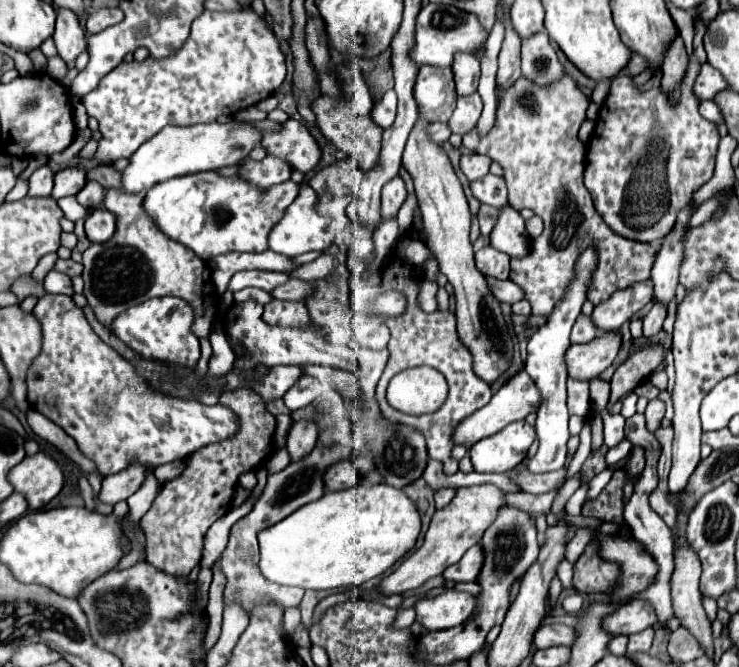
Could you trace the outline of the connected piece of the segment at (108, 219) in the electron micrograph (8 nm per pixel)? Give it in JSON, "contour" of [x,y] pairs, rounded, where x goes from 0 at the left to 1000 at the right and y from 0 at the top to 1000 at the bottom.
{"contour":[[[131,313],[115,325],[118,358],[129,364],[142,364],[156,349],[156,325],[145,313]]]}

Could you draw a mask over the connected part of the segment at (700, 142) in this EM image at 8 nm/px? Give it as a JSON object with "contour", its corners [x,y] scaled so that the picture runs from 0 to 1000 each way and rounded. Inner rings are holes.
{"contour":[[[935,94],[922,130],[922,151],[913,160],[900,151],[894,130],[876,139],[862,139],[854,115],[838,112],[827,121],[827,139],[813,157],[811,178],[794,220],[792,280],[802,295],[808,319],[840,355],[873,364],[894,361],[911,343],[916,316],[930,307],[935,289],[957,274],[965,262],[973,199],[968,193],[968,184],[951,178],[943,166],[946,148],[938,142],[938,121],[943,115],[943,106],[946,97]]]}

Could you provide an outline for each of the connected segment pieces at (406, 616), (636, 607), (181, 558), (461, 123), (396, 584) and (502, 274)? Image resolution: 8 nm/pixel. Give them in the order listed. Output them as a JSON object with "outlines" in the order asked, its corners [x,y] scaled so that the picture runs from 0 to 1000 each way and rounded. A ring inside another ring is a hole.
{"outlines":[[[[551,910],[551,913],[543,913],[537,919],[537,928],[535,928],[535,943],[545,943],[545,940],[556,940],[556,934],[562,931],[564,919],[562,919],[562,910]]],[[[857,901],[840,913],[824,919],[816,931],[816,943],[827,952],[854,952],[865,949],[889,934],[884,913],[870,901]]],[[[337,583],[304,586],[296,604],[313,613],[323,628],[323,643],[318,652],[272,670],[248,688],[250,703],[237,718],[218,727],[204,763],[191,778],[191,793],[199,805],[199,835],[196,841],[221,859],[250,868],[264,847],[272,841],[275,805],[280,793],[299,778],[315,754],[315,739],[323,724],[323,712],[332,706],[350,706],[359,688],[367,688],[372,676],[372,625],[361,616],[353,595]]],[[[637,139],[635,145],[621,145],[618,160],[605,187],[613,199],[629,202],[643,190],[651,166],[654,166],[654,151],[651,151],[648,139]]],[[[656,724],[656,727],[618,733],[618,742],[613,745],[613,751],[605,760],[599,760],[597,766],[589,766],[583,787],[575,799],[572,817],[567,823],[562,823],[551,838],[545,838],[543,847],[513,874],[516,895],[545,892],[551,886],[567,883],[578,868],[597,862],[608,847],[618,844],[621,835],[627,835],[627,829],[635,820],[640,820],[651,811],[654,796],[664,787],[664,781],[673,772],[673,763],[678,757],[683,757],[681,736],[670,727]]],[[[656,367],[643,379],[643,394],[645,403],[654,412],[664,412],[673,418],[686,418],[689,415],[689,382],[667,373],[664,367]]]]}

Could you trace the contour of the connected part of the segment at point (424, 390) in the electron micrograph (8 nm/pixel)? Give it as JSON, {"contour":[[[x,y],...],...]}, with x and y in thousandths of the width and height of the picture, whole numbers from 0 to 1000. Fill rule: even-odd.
{"contour":[[[559,550],[537,559],[524,583],[532,613],[562,625],[590,618],[605,598],[606,574],[583,550]]]}

